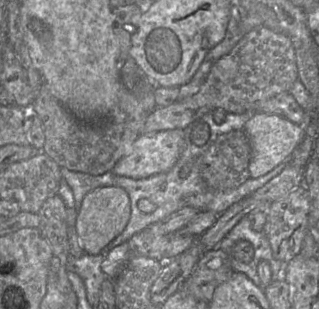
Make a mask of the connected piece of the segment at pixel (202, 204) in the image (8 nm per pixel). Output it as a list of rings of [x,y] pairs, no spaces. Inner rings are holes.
[[[210,112],[190,124],[183,130],[184,148],[181,152],[181,155],[174,167],[165,174],[157,174],[143,179],[132,179],[123,176],[117,176],[111,171],[99,176],[92,176],[86,173],[70,171],[66,168],[60,168],[62,179],[66,181],[73,192],[75,204],[74,208],[77,212],[81,207],[84,196],[99,187],[119,187],[124,189],[129,196],[131,214],[128,224],[126,225],[124,231],[118,235],[109,245],[107,245],[100,254],[105,255],[114,247],[128,242],[128,240],[133,235],[143,231],[155,223],[164,221],[174,212],[186,206],[192,207],[199,212],[211,211],[220,215],[229,209],[233,204],[246,197],[249,197],[257,189],[263,187],[270,180],[278,176],[288,165],[290,165],[289,159],[283,161],[270,172],[259,178],[250,178],[241,186],[224,191],[210,191],[202,179],[202,162],[210,146],[221,135],[230,133],[232,131],[244,131],[245,124],[255,113],[256,112],[247,112],[244,114],[227,113],[224,122],[222,124],[217,124],[214,121],[213,112]],[[142,199],[149,200],[151,203],[153,203],[155,205],[155,210],[151,213],[143,213],[138,208],[138,203]]]

